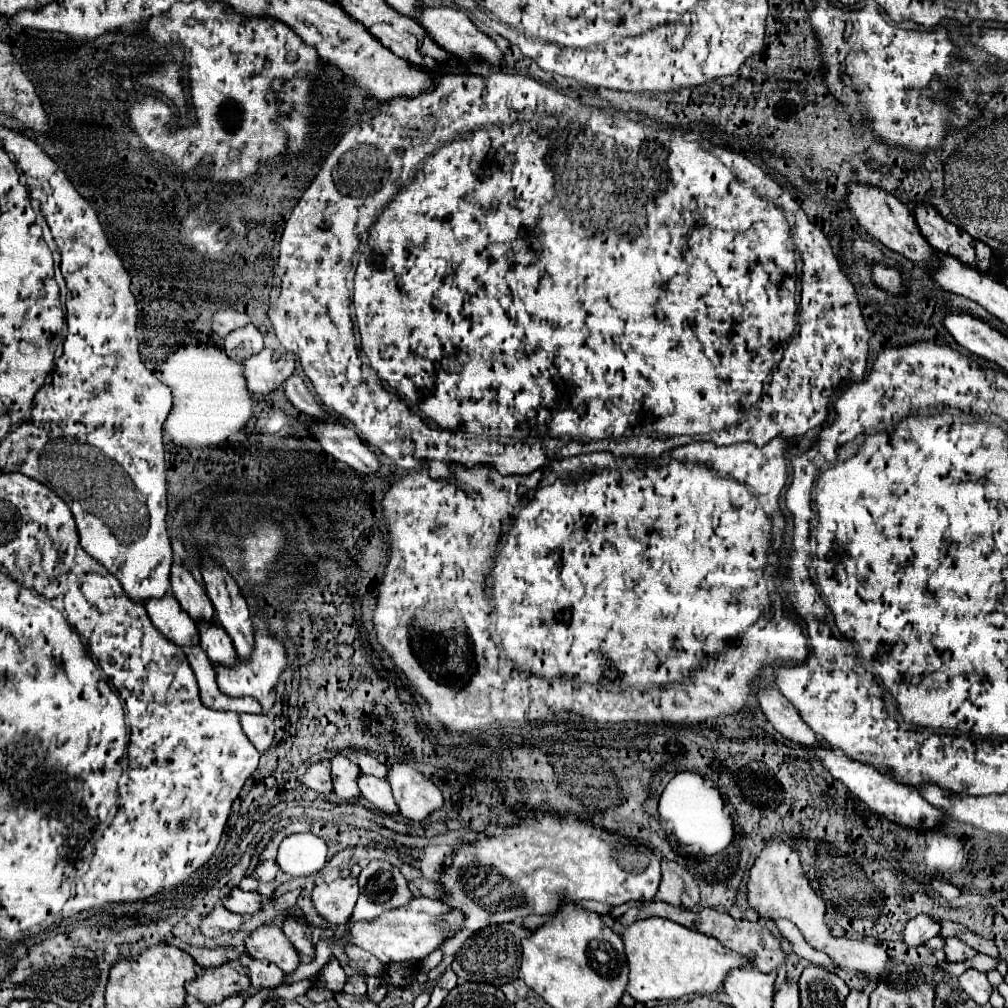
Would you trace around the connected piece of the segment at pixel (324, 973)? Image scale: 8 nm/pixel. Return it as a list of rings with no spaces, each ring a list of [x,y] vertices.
[[[329,958],[329,962],[321,968],[321,972],[317,974],[315,982],[313,982],[313,988],[325,988],[325,990],[331,990],[331,992],[341,992],[343,990],[343,984],[345,984],[347,976],[345,976],[345,970],[339,962],[339,958]]]

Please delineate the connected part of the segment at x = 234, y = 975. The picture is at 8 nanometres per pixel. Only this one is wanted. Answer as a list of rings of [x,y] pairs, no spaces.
[[[231,960],[219,968],[205,970],[203,976],[185,984],[187,994],[203,1004],[221,1004],[225,998],[235,996],[251,986],[247,970],[239,960]]]

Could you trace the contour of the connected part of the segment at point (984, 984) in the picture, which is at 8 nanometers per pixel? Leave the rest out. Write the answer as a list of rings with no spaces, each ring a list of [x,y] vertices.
[[[965,970],[961,976],[959,976],[959,984],[961,988],[979,1004],[979,1006],[985,1006],[989,1002],[989,996],[993,992],[989,980],[987,980],[987,974],[979,972],[979,970]]]

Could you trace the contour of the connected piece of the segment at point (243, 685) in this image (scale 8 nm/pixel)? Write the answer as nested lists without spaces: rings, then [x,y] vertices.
[[[255,622],[255,650],[253,656],[245,662],[241,660],[237,666],[233,668],[223,668],[223,666],[215,666],[217,672],[217,684],[219,690],[231,698],[239,698],[239,696],[253,696],[259,700],[259,704],[263,706],[263,710],[267,712],[273,704],[275,704],[275,686],[279,680],[279,674],[283,672],[287,660],[285,660],[285,648],[275,642],[269,636],[269,630],[263,622]]]

